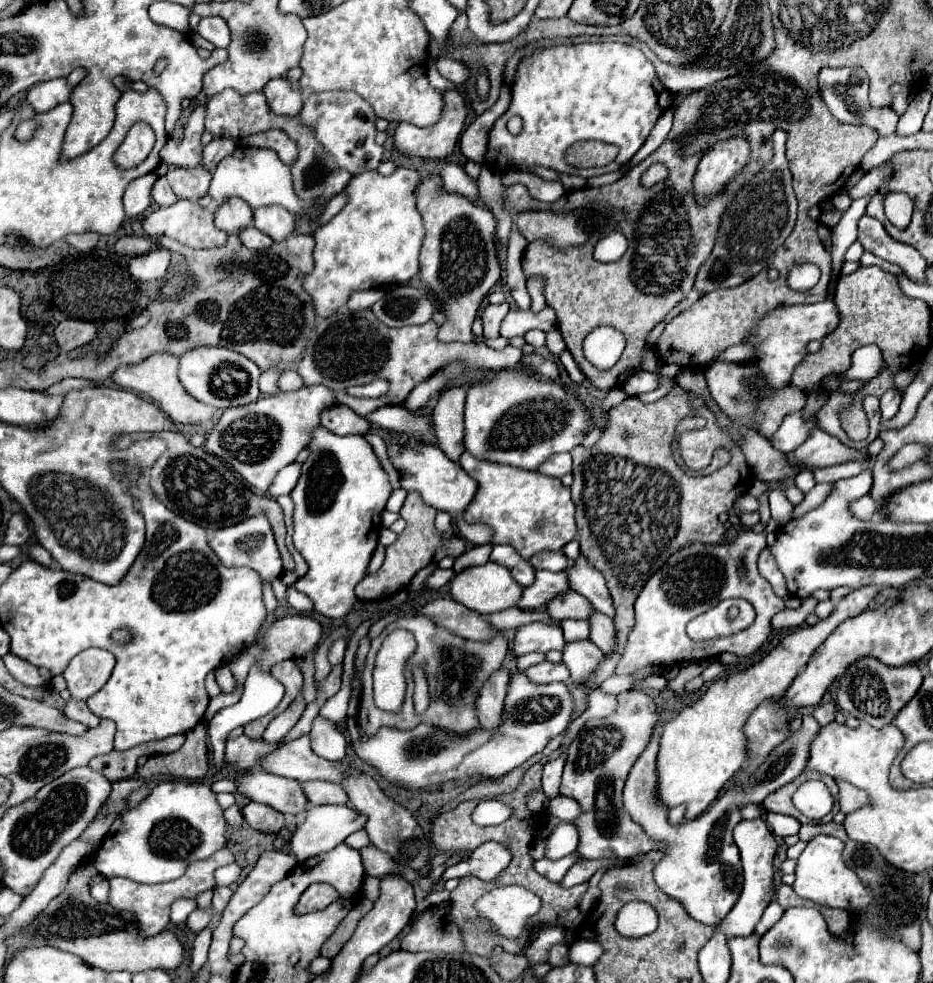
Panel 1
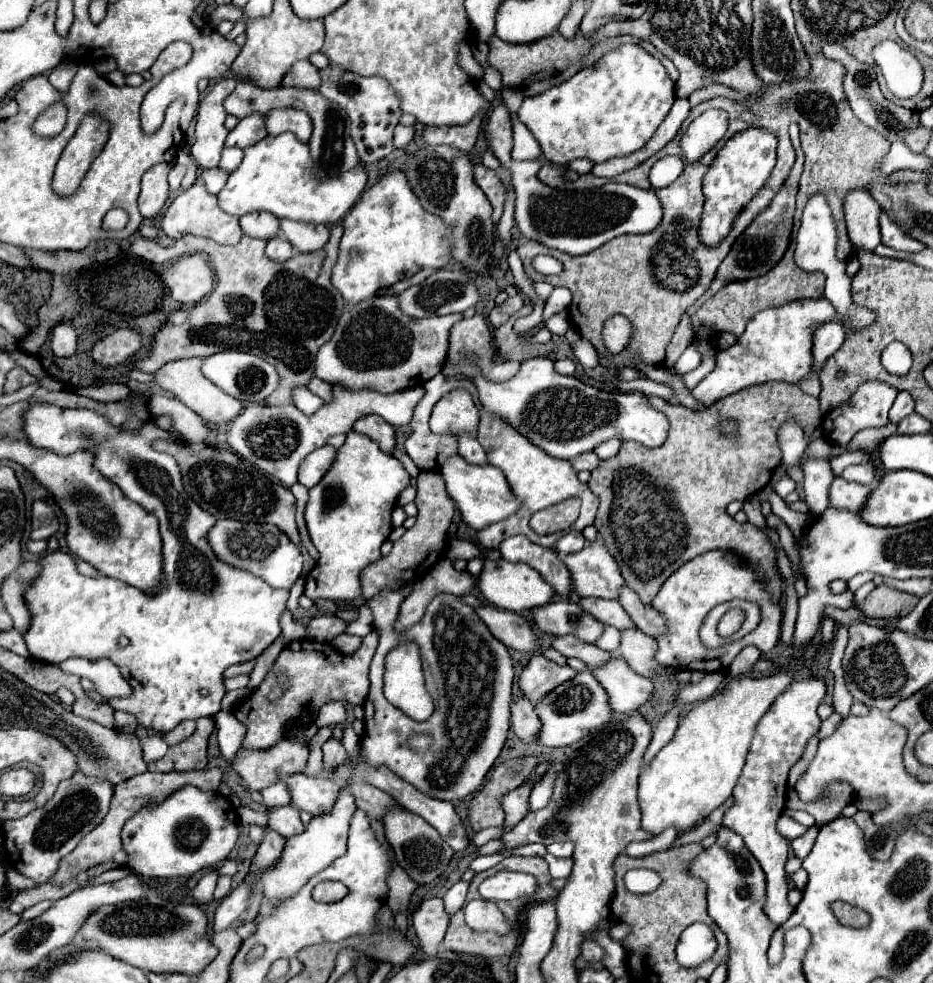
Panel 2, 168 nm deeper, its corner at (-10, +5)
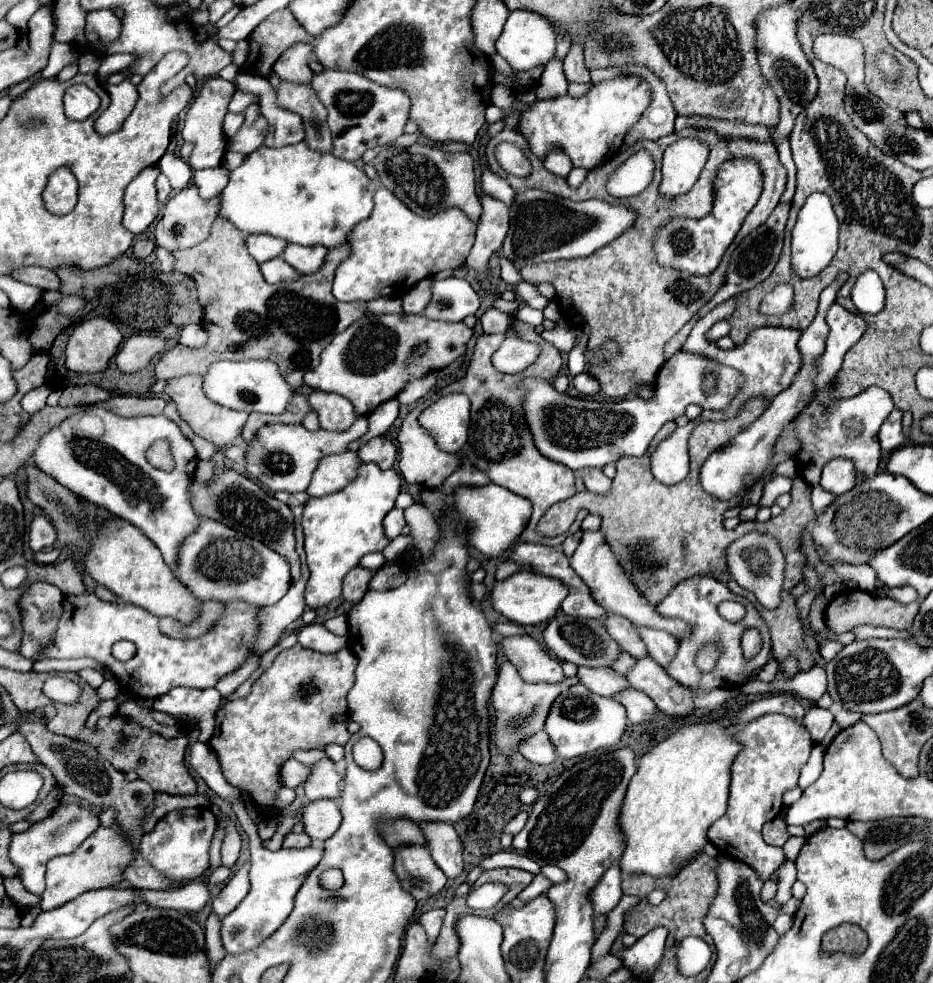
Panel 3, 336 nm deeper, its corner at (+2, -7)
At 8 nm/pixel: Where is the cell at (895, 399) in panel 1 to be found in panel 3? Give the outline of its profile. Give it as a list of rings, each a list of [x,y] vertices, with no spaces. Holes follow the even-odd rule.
[[[893,410],[887,420],[881,424],[881,430],[879,430],[879,442],[881,442],[881,450],[883,452],[891,452],[899,446],[905,444],[905,434],[901,430],[901,418],[903,418],[903,412],[901,410]]]

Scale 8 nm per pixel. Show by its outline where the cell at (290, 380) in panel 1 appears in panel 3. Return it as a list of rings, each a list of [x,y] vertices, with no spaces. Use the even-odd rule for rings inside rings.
[[[313,390],[307,396],[307,402],[317,412],[319,426],[325,430],[347,430],[353,424],[353,420],[357,418],[349,400],[345,400],[337,394]]]

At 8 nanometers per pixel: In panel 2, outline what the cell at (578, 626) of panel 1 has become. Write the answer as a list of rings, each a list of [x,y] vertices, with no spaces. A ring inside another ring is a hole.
[[[605,626],[605,632],[603,632],[603,636],[597,640],[597,646],[599,646],[601,650],[615,652],[615,650],[619,648],[619,644],[621,644],[621,632],[619,632],[617,628],[613,628],[613,626]]]

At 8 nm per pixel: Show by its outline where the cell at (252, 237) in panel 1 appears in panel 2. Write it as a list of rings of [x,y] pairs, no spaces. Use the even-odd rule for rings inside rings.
[[[271,238],[267,242],[267,250],[265,254],[271,258],[271,260],[289,260],[289,256],[295,254],[293,246],[285,240],[285,238]]]

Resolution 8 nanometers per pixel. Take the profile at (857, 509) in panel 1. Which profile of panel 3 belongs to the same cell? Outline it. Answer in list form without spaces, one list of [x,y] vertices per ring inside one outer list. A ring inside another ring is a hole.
[[[813,486],[813,492],[811,492],[811,502],[813,502],[813,512],[815,516],[821,516],[825,512],[825,508],[835,500],[835,494],[823,490],[821,486]]]

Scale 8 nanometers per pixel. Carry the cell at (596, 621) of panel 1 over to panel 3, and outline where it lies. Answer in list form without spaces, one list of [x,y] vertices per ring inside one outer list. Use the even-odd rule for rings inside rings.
[[[651,656],[637,658],[625,678],[635,690],[649,694],[655,706],[665,714],[683,716],[693,710],[691,690],[669,678],[663,666],[659,666]]]

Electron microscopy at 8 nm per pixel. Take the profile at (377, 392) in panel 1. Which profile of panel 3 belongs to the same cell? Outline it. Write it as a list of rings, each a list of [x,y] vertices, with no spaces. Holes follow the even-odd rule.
[[[359,416],[349,430],[343,432],[329,432],[329,430],[307,430],[301,424],[271,424],[263,426],[255,438],[247,444],[245,452],[245,470],[251,480],[259,482],[261,486],[273,490],[273,492],[305,492],[305,488],[311,482],[313,468],[317,466],[317,460],[327,454],[345,452],[347,444],[353,440],[359,440],[369,428],[367,416]]]

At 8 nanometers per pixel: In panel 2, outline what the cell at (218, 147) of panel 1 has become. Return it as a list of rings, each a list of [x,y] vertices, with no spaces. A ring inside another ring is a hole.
[[[259,112],[245,116],[245,120],[241,120],[227,136],[225,146],[239,146],[239,148],[247,148],[251,144],[257,144],[257,140],[263,140],[267,136],[265,132],[265,116],[261,116]]]

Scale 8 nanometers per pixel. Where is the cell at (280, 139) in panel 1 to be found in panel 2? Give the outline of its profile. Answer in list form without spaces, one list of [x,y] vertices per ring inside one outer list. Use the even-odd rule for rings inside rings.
[[[285,108],[285,110],[273,110],[267,116],[267,132],[271,136],[277,136],[281,132],[293,132],[301,142],[307,142],[313,130],[313,124],[307,116],[307,112],[301,112],[297,108]]]

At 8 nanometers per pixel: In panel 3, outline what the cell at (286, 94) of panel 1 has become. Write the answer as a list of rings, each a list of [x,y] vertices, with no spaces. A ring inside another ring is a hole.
[[[297,44],[293,48],[289,48],[273,66],[273,72],[285,80],[285,82],[293,82],[293,84],[309,84],[313,78],[311,68],[307,66],[307,56],[313,50],[311,44]]]

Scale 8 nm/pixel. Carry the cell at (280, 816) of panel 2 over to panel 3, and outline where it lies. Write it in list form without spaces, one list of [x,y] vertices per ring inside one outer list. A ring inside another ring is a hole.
[[[289,832],[283,840],[283,848],[307,848],[311,846],[311,838],[303,834],[295,834],[295,832]]]

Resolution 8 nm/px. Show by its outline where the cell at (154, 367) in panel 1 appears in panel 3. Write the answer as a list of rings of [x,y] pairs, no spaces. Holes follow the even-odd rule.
[[[185,374],[185,376],[179,376],[179,378],[171,378],[167,380],[167,386],[165,386],[165,396],[169,400],[173,400],[177,404],[177,412],[179,416],[191,426],[191,430],[213,442],[217,448],[223,448],[223,446],[229,446],[235,442],[235,438],[241,434],[241,428],[247,420],[247,412],[237,412],[237,410],[229,410],[225,406],[219,406],[215,402],[211,402],[203,390],[201,390],[201,384],[203,384],[203,376],[199,374]]]

